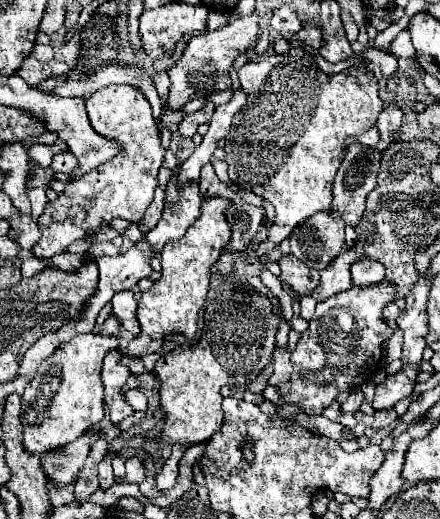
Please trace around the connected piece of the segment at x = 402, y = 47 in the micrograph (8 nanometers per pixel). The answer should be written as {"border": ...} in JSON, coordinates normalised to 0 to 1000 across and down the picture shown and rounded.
{"border":[[[927,58],[911,60],[889,83],[891,102],[900,110],[936,112],[943,116],[943,125],[957,133],[952,119],[945,112],[945,98],[936,87],[932,66]]]}

